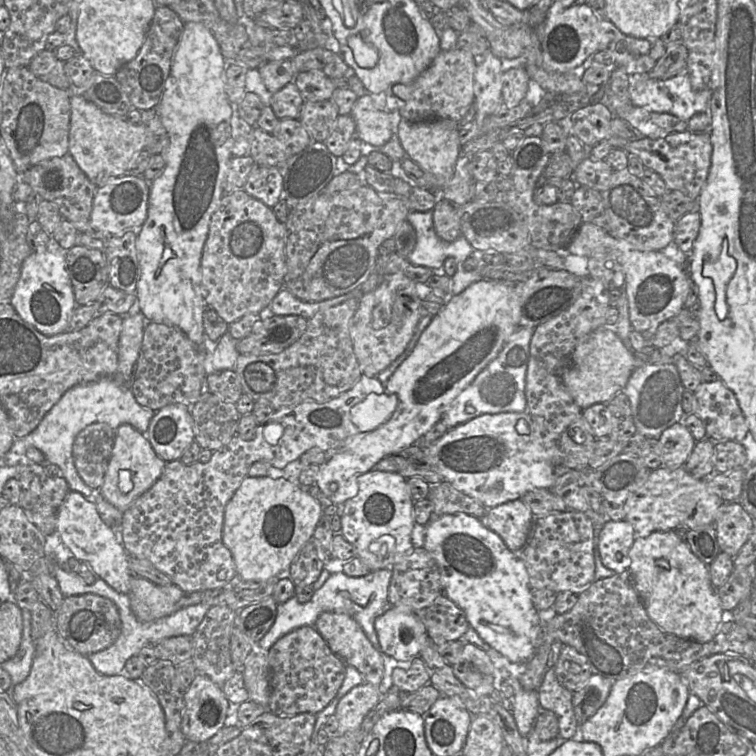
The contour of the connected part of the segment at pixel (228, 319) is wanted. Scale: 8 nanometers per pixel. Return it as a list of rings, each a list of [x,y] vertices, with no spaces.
[[[244,189],[236,190],[231,194],[223,196],[218,209],[213,213],[209,225],[209,232],[203,247],[201,257],[201,279],[203,286],[203,298],[206,306],[213,308],[218,315],[228,325],[239,320],[247,313],[266,313],[272,300],[284,287],[285,279],[285,262],[286,262],[286,227],[285,224],[279,222],[271,208],[261,201],[250,196]]]

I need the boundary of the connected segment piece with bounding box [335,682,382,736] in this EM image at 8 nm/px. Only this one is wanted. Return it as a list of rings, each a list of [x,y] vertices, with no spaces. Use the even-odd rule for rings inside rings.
[[[362,682],[348,691],[336,706],[338,729],[335,736],[343,736],[345,732],[357,729],[364,716],[374,707],[381,696],[379,686],[366,682]]]

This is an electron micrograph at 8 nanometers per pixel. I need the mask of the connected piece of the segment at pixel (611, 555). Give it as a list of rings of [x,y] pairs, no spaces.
[[[608,520],[598,535],[598,550],[602,564],[615,573],[627,573],[629,551],[635,530],[626,520]]]

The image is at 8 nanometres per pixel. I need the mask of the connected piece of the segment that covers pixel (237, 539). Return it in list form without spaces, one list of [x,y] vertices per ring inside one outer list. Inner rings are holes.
[[[245,477],[225,507],[222,527],[222,541],[231,552],[236,573],[244,580],[254,582],[285,576],[300,550],[312,538],[321,516],[320,502],[299,484],[283,477]]]

